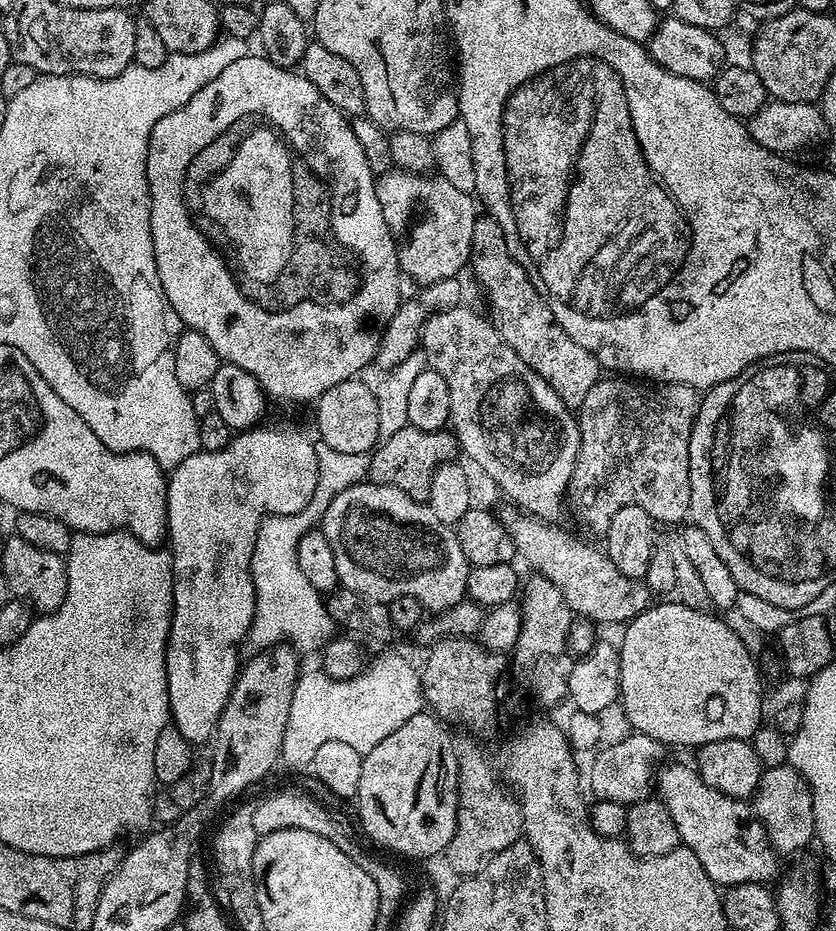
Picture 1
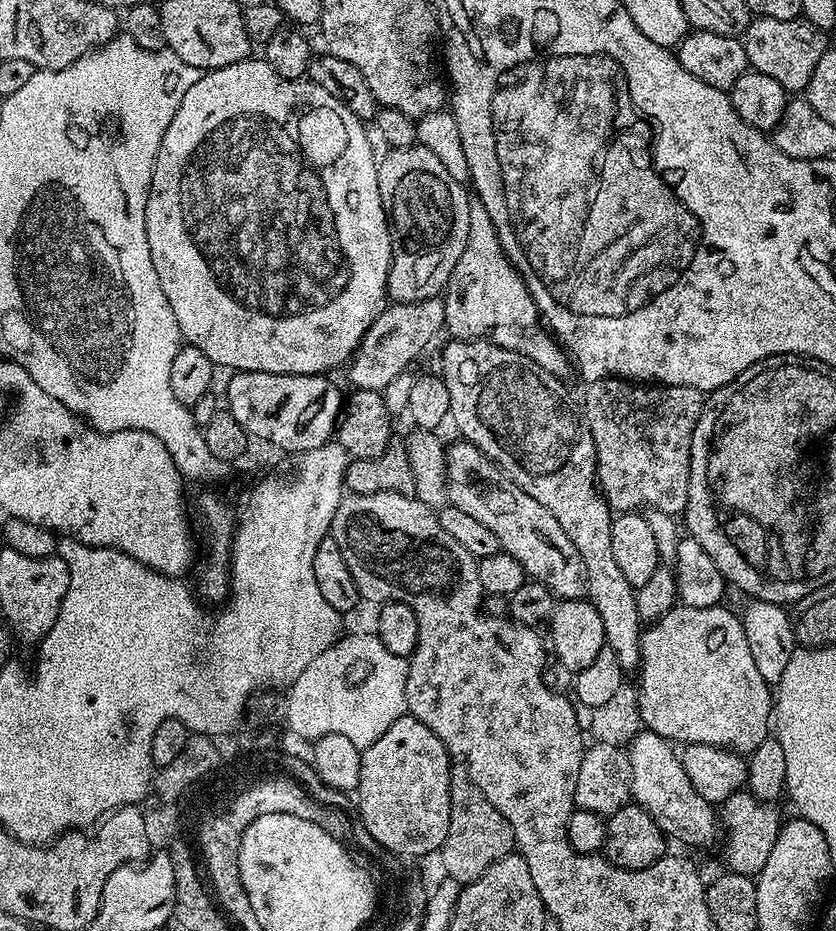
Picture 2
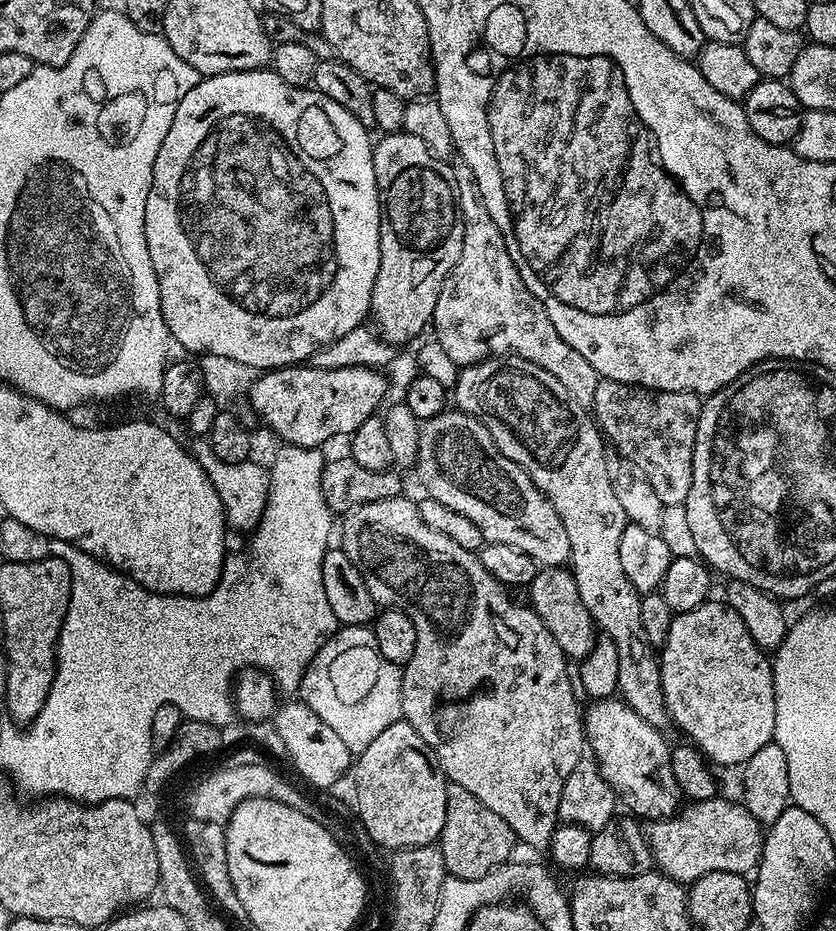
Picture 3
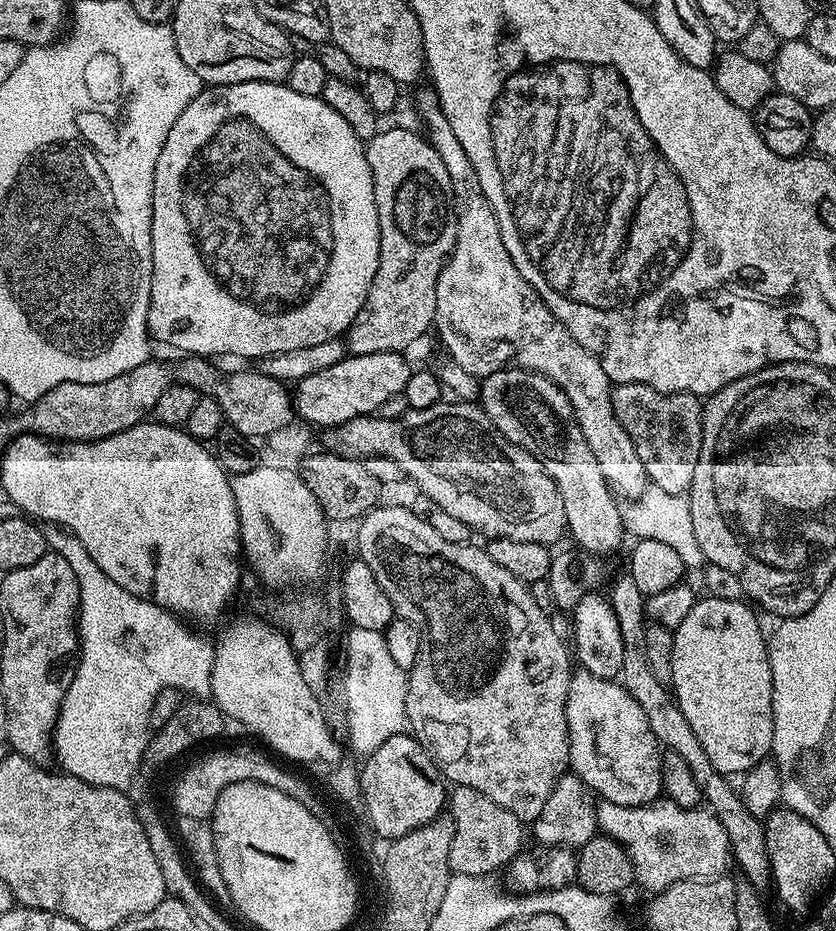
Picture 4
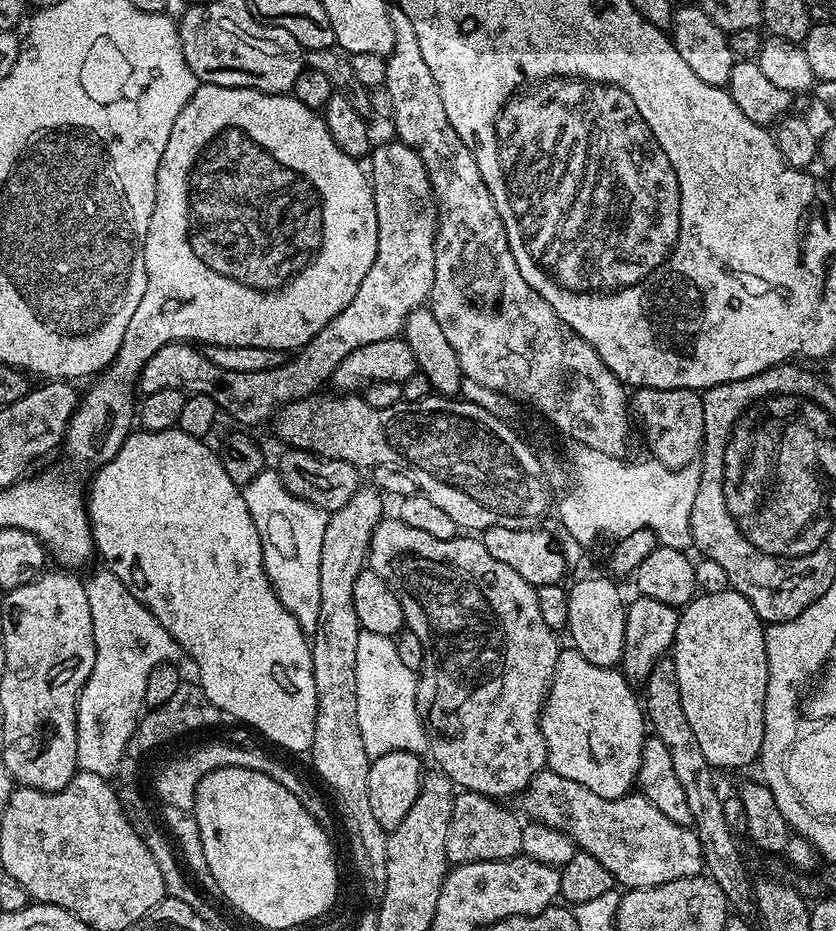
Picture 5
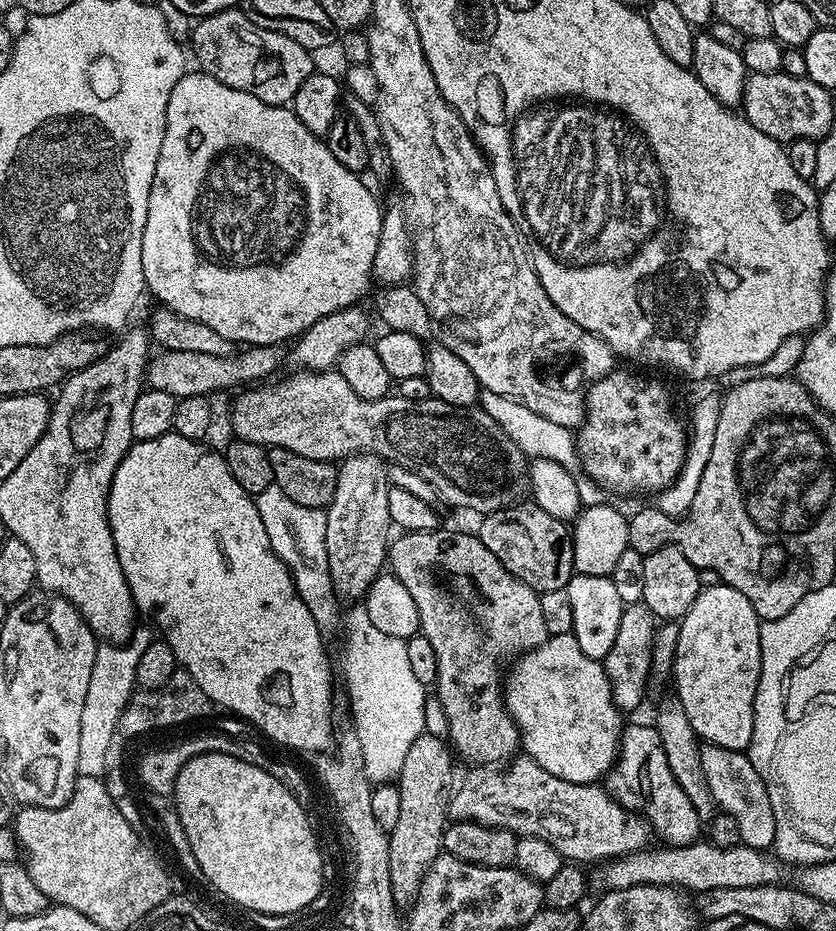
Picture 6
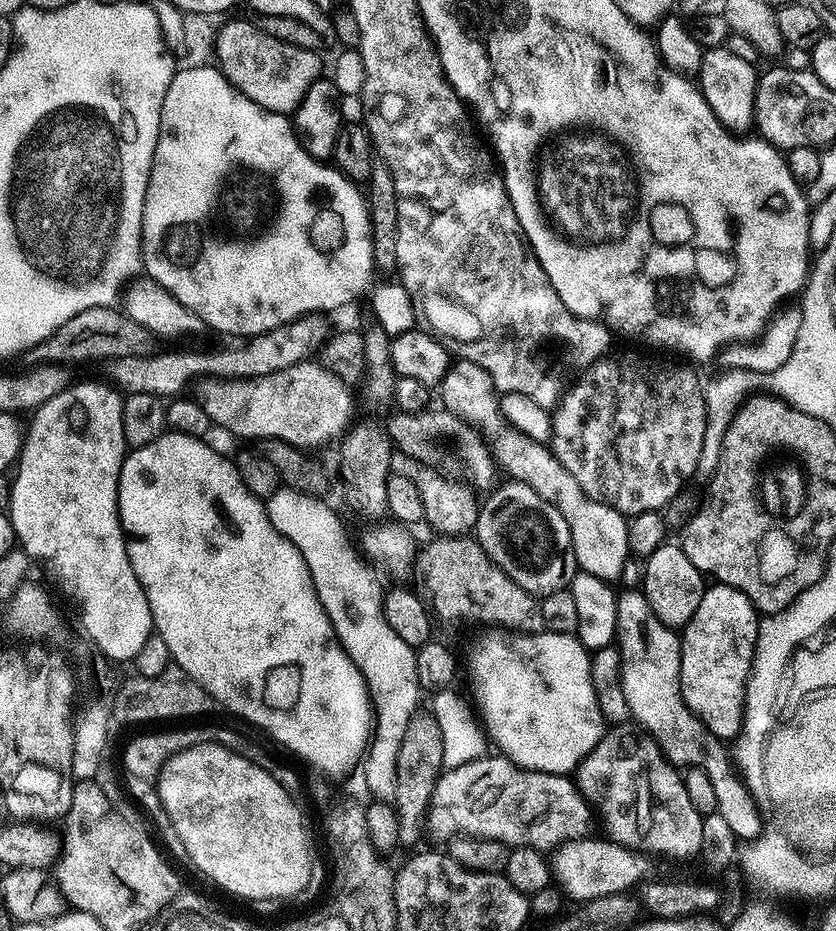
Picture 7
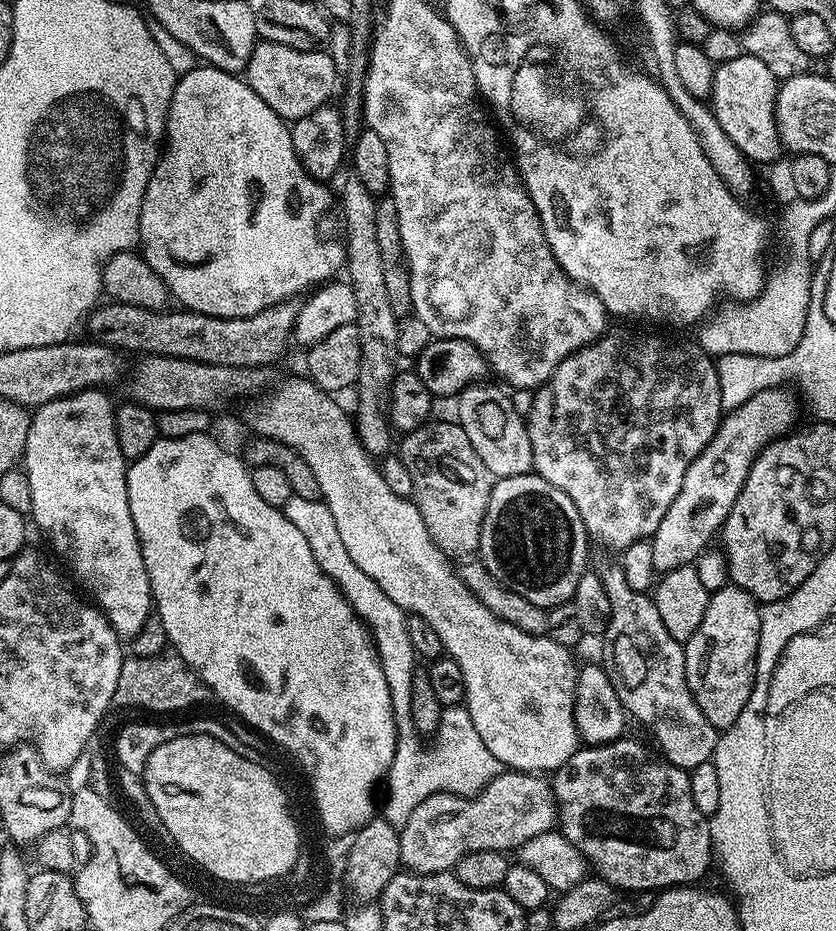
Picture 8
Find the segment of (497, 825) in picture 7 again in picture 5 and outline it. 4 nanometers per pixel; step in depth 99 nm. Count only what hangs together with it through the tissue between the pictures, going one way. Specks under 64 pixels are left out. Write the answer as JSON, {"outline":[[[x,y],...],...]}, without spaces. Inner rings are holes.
{"outline":[[[545,770],[533,778],[519,800],[519,811],[525,817],[528,815],[535,823],[565,832],[579,851],[598,858],[610,870],[613,881],[621,889],[653,888],[678,878],[699,876],[705,871],[704,851],[695,831],[687,824],[666,818],[642,794],[613,800],[598,798],[594,790],[586,790],[578,782],[562,778],[562,774]]]}

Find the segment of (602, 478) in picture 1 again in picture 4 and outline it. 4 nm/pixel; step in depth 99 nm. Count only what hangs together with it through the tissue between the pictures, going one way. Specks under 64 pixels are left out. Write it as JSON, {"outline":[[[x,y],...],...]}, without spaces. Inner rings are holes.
{"outline":[[[618,384],[612,390],[612,405],[622,430],[630,434],[649,481],[666,494],[685,495],[692,486],[698,454],[702,450],[704,404],[688,392],[659,392],[649,384]]]}

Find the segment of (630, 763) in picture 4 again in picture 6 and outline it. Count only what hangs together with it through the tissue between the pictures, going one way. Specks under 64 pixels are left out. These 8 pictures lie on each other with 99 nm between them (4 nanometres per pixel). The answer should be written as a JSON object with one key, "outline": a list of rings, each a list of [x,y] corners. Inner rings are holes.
{"outline":[[[567,632],[549,636],[547,642],[527,653],[514,667],[508,676],[508,689],[503,689],[502,695],[504,705],[520,731],[523,751],[542,766],[542,770],[554,774],[554,778],[562,778],[571,784],[603,781],[620,754],[620,735],[626,727],[625,717],[612,697],[603,663],[586,658],[576,637]]]}

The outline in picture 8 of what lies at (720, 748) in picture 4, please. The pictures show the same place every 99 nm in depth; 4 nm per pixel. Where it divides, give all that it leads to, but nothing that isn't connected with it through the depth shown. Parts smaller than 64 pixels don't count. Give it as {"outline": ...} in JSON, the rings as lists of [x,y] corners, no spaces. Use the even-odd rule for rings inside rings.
{"outline":[[[725,586],[709,595],[702,626],[698,626],[684,644],[686,682],[690,686],[690,694],[694,702],[698,702],[698,710],[702,710],[718,730],[734,726],[750,698],[752,683],[756,680],[759,629],[757,600],[746,590]]]}

